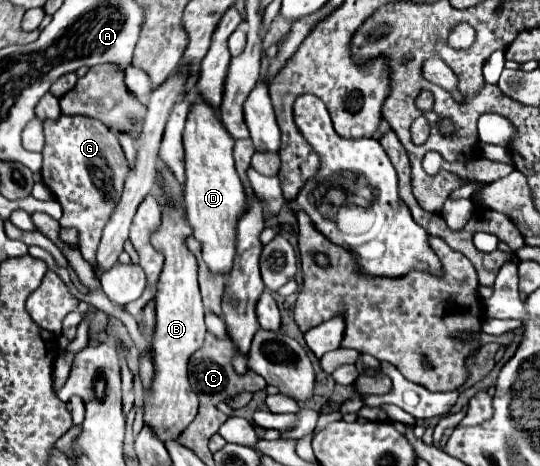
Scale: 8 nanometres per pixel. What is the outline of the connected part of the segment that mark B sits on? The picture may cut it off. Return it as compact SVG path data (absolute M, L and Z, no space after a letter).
M156 179L156 199L162 205L162 223L160 227L152 233L150 241L152 245L164 253L166 263L158 281L158 293L156 293L156 329L152 335L152 361L154 361L154 377L150 387L144 391L144 425L148 425L154 435L166 443L170 439L176 439L196 417L198 413L198 397L190 389L188 383L188 359L192 351L200 349L200 343L204 341L206 335L206 325L204 325L204 307L200 299L200 289L198 289L198 261L186 247L186 239L192 235L192 227L188 225L182 209L182 201L174 201L166 189L162 187L162 181Z

